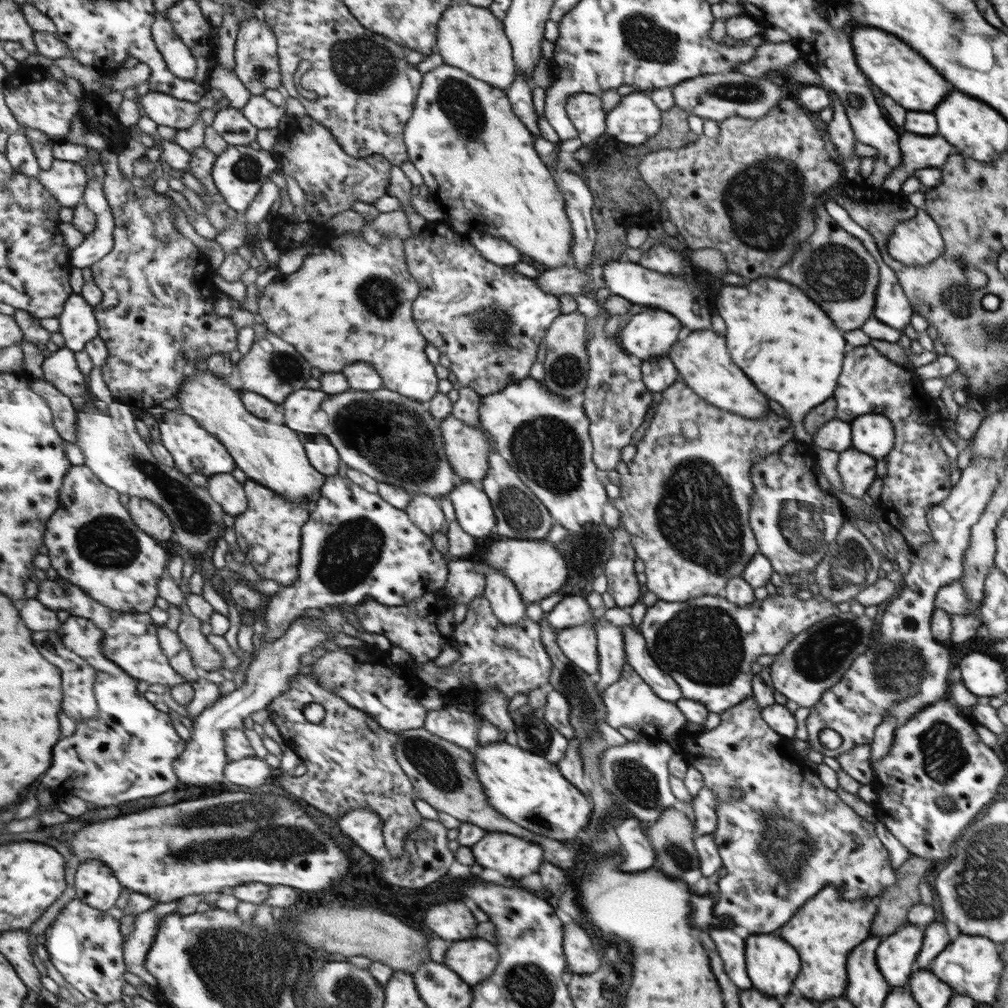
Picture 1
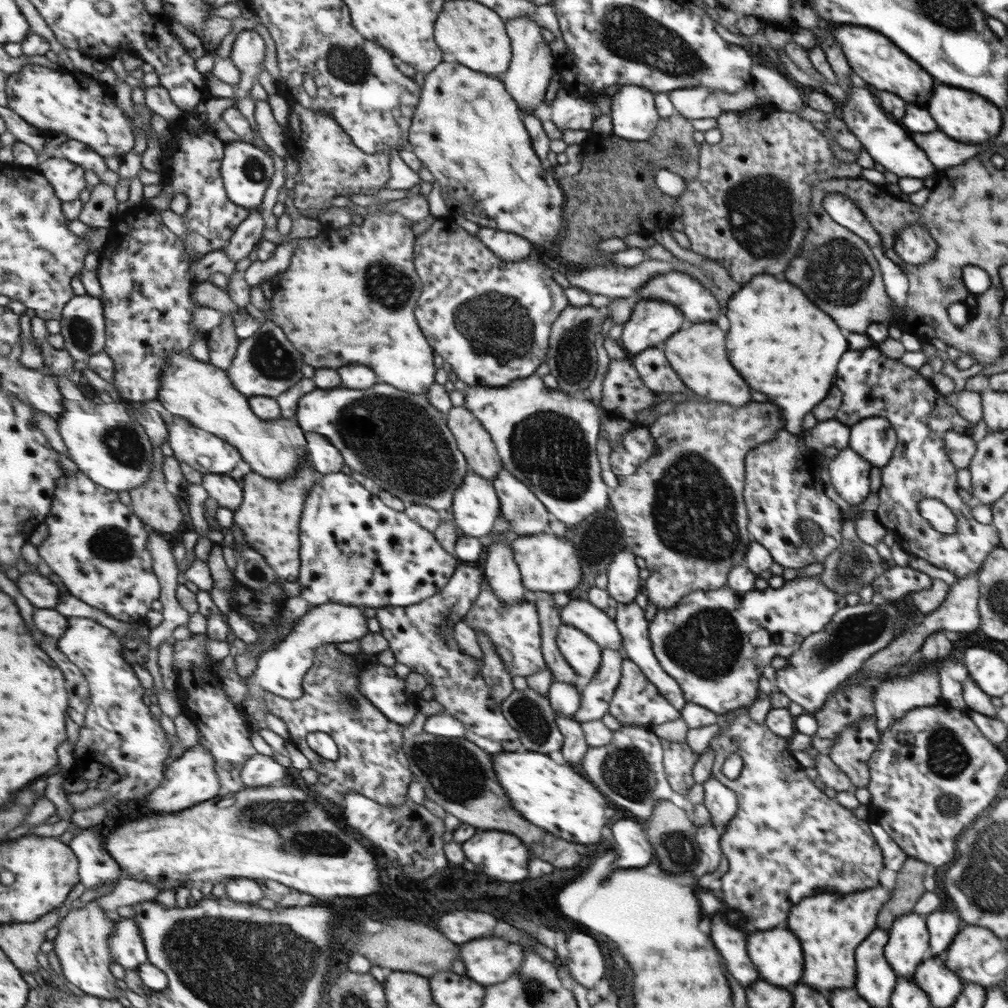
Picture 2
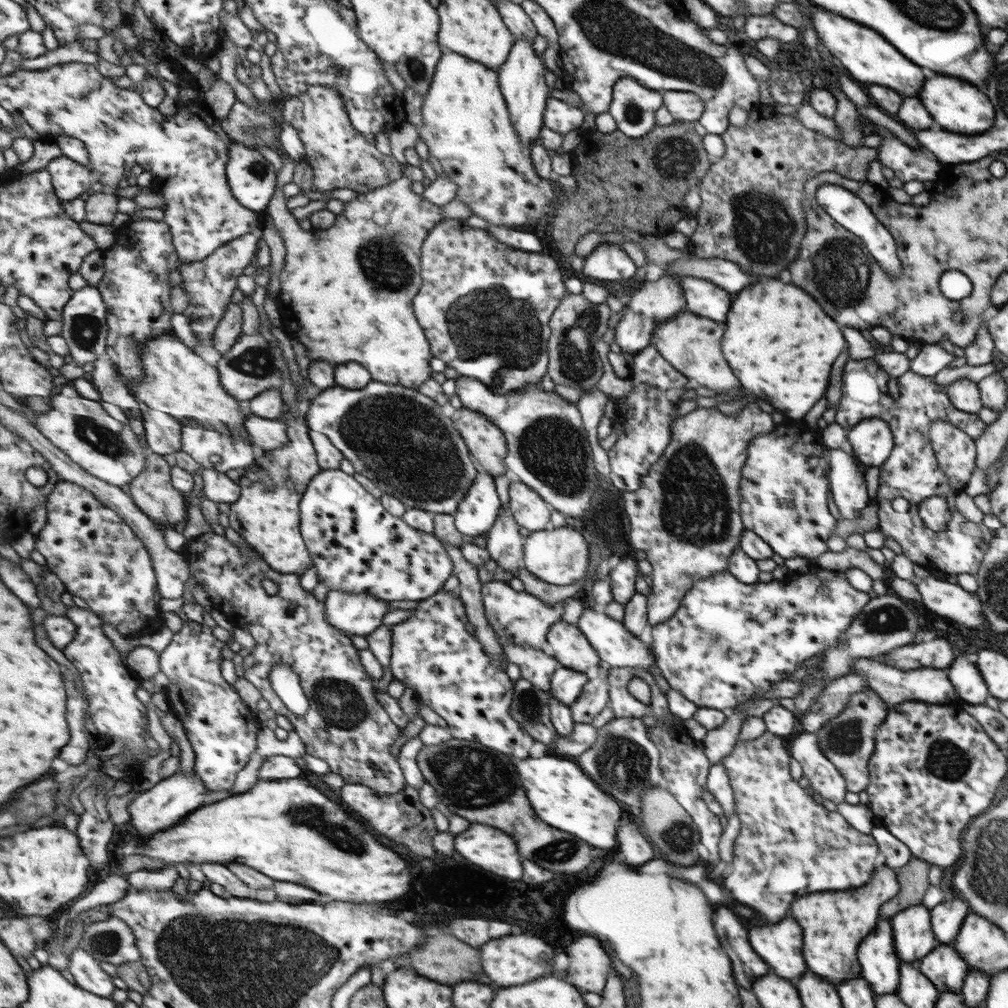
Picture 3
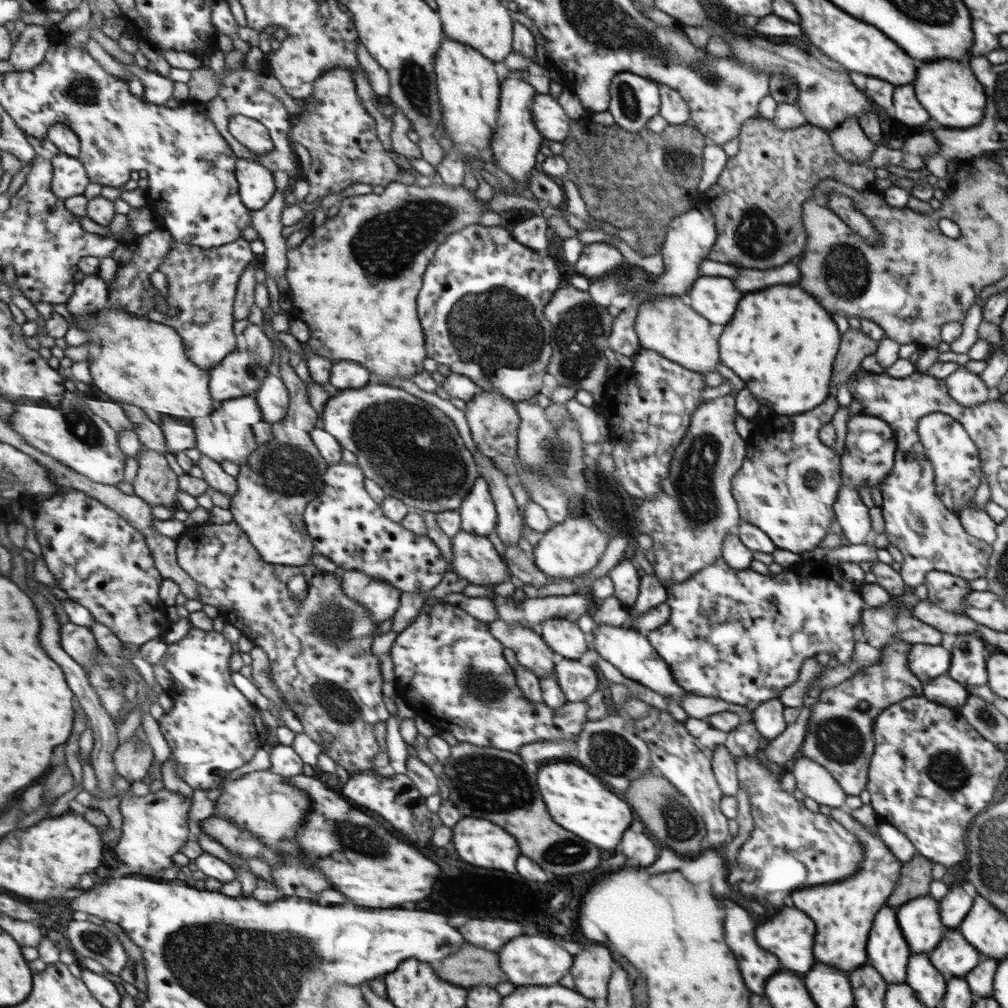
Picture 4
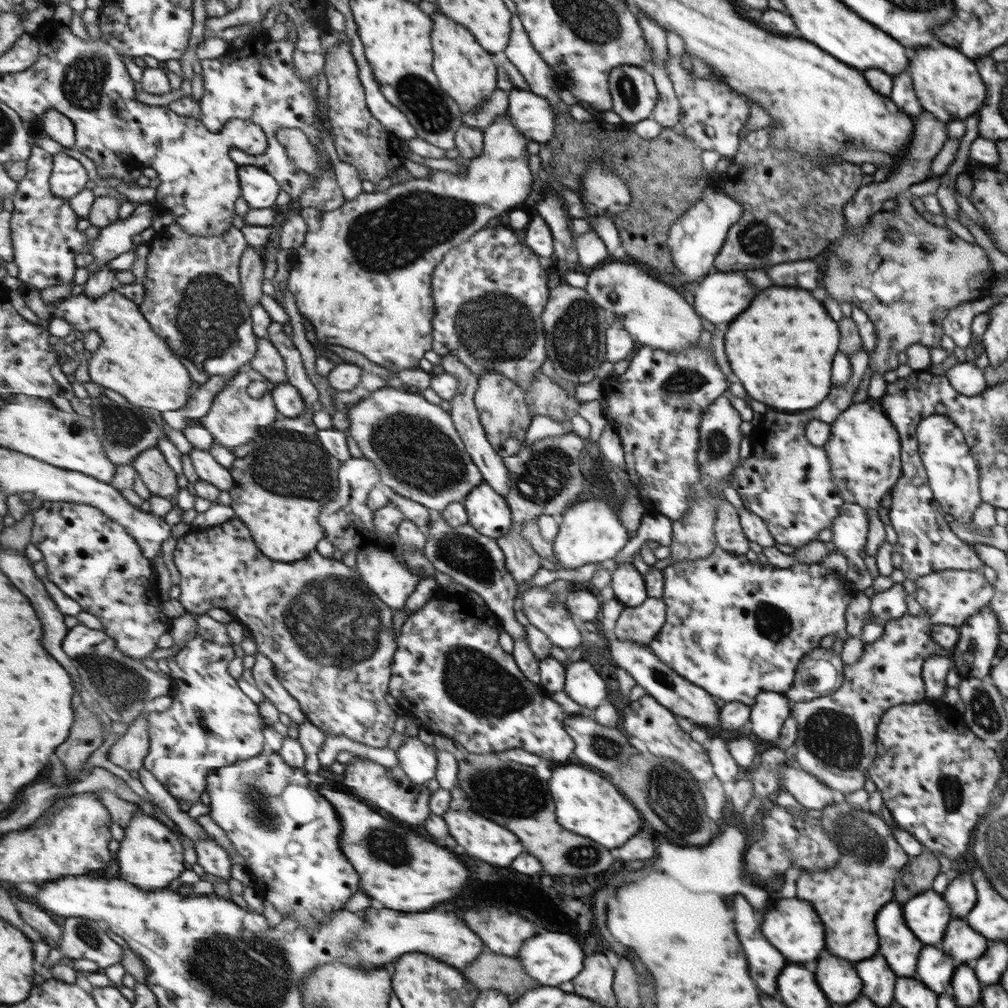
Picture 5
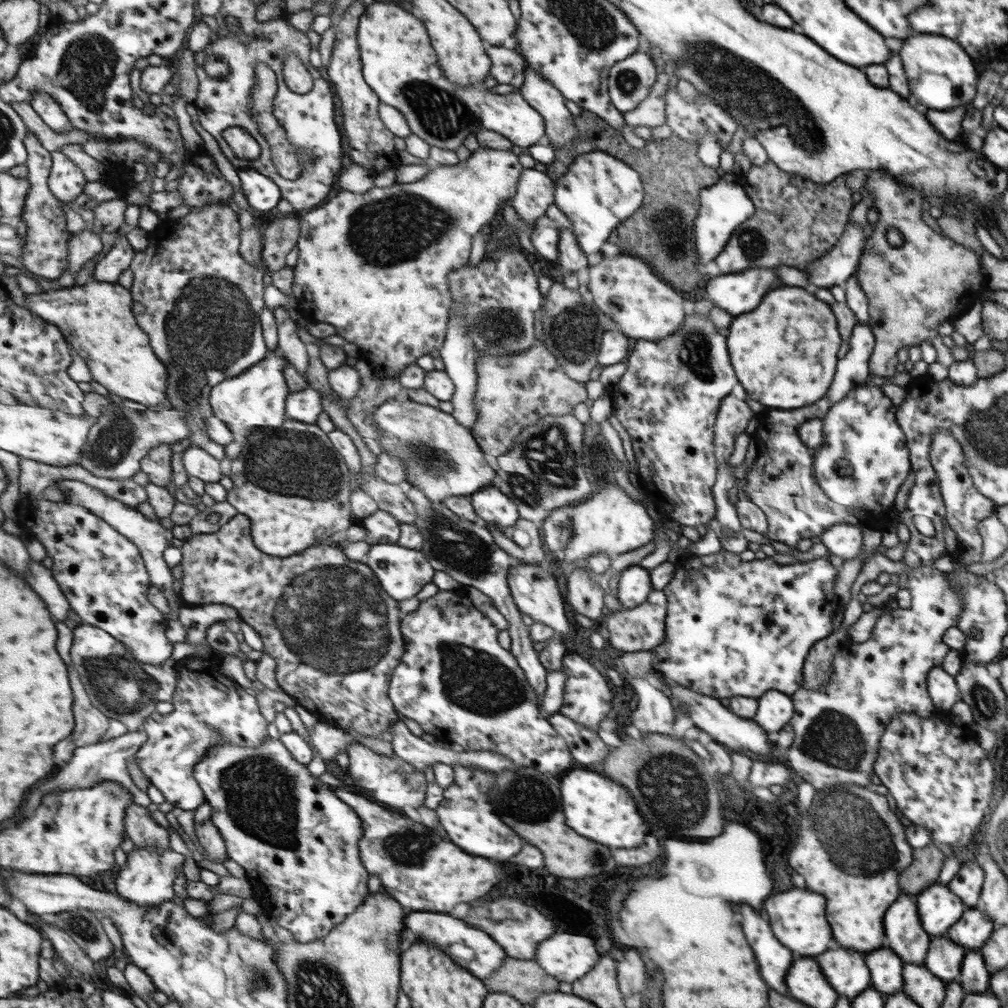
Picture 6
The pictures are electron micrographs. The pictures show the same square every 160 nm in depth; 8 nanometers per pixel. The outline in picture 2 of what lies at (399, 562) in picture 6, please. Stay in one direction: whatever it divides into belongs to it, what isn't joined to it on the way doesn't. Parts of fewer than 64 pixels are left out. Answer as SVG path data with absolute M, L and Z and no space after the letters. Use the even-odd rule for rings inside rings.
M323 604L313 607L298 619L294 631L275 647L263 651L256 674L243 680L248 688L250 698L246 698L239 708L247 715L257 710L269 712L265 693L272 692L288 700L299 700L304 695L304 678L314 665L316 650L325 643L353 642L363 638L369 632L367 619L362 608L347 604Z

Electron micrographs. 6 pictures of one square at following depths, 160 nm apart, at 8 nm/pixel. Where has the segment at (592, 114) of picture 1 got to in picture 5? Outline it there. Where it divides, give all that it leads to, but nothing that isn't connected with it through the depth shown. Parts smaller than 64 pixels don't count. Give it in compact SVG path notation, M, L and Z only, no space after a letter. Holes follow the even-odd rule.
M512 88L509 97L510 105L506 114L509 115L509 119L513 118L513 125L523 133L523 136L541 145L555 136L553 111L548 100L534 92L519 88Z

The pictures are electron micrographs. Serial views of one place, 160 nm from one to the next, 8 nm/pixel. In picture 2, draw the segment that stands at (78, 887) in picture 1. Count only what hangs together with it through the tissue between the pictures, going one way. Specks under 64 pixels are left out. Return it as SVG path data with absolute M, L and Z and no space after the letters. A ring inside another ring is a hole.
M92 828L79 831L69 844L80 860L81 884L93 890L109 885L115 879L118 882L121 866L105 848L104 838Z

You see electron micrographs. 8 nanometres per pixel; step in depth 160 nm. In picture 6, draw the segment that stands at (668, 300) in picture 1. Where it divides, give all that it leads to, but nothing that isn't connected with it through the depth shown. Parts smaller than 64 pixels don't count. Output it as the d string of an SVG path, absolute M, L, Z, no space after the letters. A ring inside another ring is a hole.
M750 268L737 273L707 278L704 296L705 299L713 303L713 306L729 312L731 316L737 316L739 312L743 314L743 312L753 310L759 304L759 300L763 298L763 294L767 290L773 290L775 286L779 286L779 278L775 276L775 270L771 270L771 268Z

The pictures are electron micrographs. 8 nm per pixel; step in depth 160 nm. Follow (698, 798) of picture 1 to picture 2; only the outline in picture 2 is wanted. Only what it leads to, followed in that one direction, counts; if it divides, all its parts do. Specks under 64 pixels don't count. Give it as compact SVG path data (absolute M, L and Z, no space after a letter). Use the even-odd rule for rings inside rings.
M715 777L702 782L704 790L702 805L710 815L711 826L729 823L737 812L737 795L732 789L723 786Z

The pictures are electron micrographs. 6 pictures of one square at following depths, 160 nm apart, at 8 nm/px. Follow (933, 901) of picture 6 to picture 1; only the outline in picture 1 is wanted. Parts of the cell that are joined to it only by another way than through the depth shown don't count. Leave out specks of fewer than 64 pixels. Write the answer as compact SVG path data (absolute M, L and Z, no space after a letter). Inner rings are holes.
M908 922L895 931L893 935L886 936L881 939L881 970L885 972L885 980L890 988L908 986L909 974L911 974L911 966L915 962L915 956L918 956L923 947L924 931L917 925Z

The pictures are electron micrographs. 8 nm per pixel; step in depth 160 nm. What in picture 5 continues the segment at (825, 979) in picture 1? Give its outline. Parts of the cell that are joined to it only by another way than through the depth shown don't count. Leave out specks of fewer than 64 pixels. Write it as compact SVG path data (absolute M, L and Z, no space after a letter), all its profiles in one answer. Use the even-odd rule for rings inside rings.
M834 792L836 801L821 810L819 810L819 820L821 827L825 829L825 833L837 840L839 848L841 848L841 860L837 864L833 864L833 868L825 868L825 870L817 870L817 872L805 872L800 870L799 878L796 879L797 890L795 896L799 900L813 900L813 904L817 904L817 912L821 912L821 920L825 920L825 928L829 928L829 952L833 956L841 956L842 959L853 962L871 958L877 954L877 934L875 930L875 915L877 910L894 898L893 878L895 872L903 870L903 864L907 862L905 851L900 847L894 836L891 836L891 828L877 816L869 812L869 810L859 810L853 808L847 803L846 795Z

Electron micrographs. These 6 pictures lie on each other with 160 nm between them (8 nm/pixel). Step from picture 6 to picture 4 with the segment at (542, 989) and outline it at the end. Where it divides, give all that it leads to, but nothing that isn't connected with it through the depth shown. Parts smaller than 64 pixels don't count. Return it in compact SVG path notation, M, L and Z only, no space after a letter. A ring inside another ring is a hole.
M465 944L459 954L443 960L441 968L437 970L441 976L445 976L445 980L453 980L453 984L461 984L465 988L479 984L499 986L503 982L510 982L503 970L499 974L499 954L473 944Z

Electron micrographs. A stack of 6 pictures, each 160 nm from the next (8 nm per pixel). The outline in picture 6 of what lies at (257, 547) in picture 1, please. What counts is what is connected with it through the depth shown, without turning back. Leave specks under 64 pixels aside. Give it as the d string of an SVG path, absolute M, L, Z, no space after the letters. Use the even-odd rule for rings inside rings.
M285 307L276 308L273 311L278 324L278 348L287 358L291 365L303 374L305 380L309 380L307 368L310 364L310 354L307 345L299 338L297 334L297 324L291 313ZM289 419L281 428L253 427L243 434L245 445L243 453L231 465L229 477L233 487L227 500L239 513L247 514L253 520L253 538L263 552L287 558L353 528L353 473L341 452L333 446L329 433L323 432L316 424Z

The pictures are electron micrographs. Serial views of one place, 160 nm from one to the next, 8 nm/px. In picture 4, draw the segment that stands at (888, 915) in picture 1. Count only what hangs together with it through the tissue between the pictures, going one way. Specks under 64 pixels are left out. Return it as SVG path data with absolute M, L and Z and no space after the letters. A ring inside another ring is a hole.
M915 854L911 860L901 867L899 886L888 898L887 906L897 908L903 906L908 900L916 899L927 894L931 880L931 862L924 856Z

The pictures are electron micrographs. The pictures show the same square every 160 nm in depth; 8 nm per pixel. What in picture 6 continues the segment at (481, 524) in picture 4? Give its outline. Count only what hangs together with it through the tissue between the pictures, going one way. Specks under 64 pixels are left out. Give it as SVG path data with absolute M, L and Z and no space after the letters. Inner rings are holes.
M487 486L470 496L483 524L497 530L514 528L519 520L517 503L501 490Z

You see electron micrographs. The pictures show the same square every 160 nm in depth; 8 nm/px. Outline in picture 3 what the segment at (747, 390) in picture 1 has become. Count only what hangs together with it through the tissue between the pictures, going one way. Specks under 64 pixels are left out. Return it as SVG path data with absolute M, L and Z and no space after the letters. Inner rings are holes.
M687 310L679 311L675 318L665 320L655 332L653 332L651 346L661 354L673 369L683 373L689 380L695 381L698 386L717 393L725 393L729 388L737 388L737 378L731 374L729 366L725 364L719 340L725 330L725 324L719 324L713 320L696 316Z

